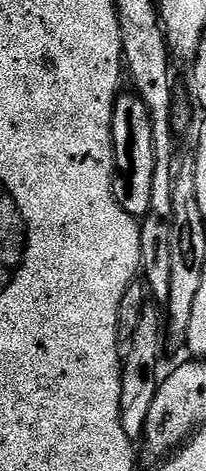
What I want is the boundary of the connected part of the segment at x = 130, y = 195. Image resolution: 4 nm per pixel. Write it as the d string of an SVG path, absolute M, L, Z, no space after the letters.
M133 93L119 94L118 100L114 103L112 137L114 138L114 196L120 209L124 209L124 213L141 221L152 205L152 173L156 169L156 161L150 114L140 96Z

